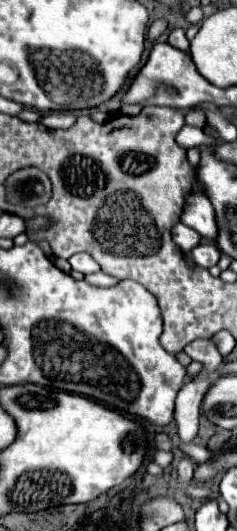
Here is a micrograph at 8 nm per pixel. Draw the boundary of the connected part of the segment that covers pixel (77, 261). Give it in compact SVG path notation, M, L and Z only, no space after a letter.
M78 252L78 254L70 256L68 262L70 262L72 270L78 270L82 274L92 274L92 272L98 272L100 270L100 266L96 264L96 260L88 252Z

